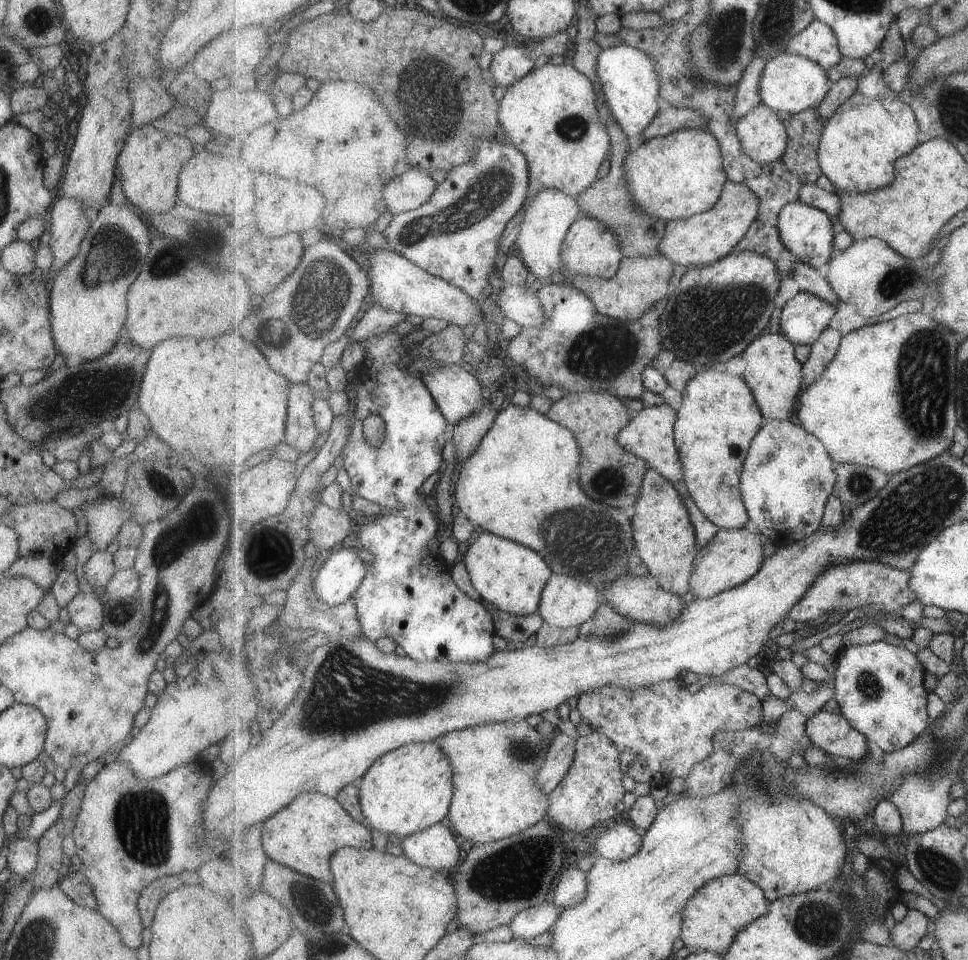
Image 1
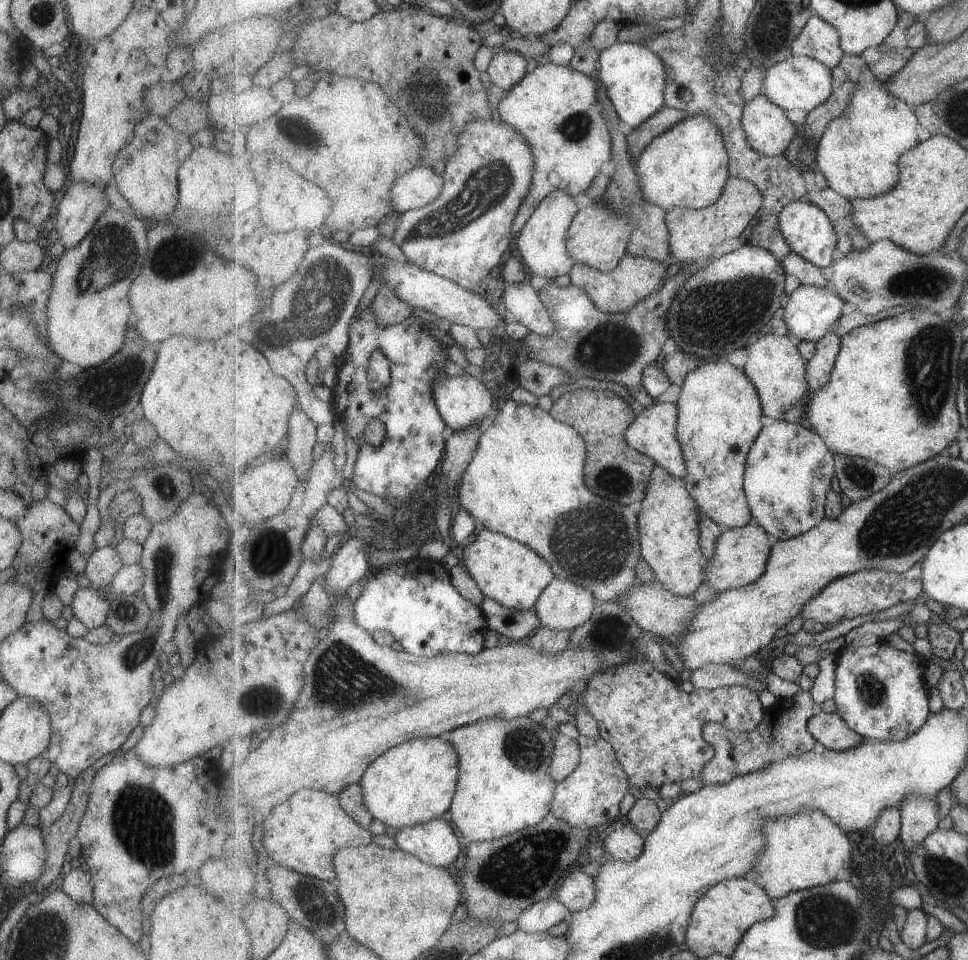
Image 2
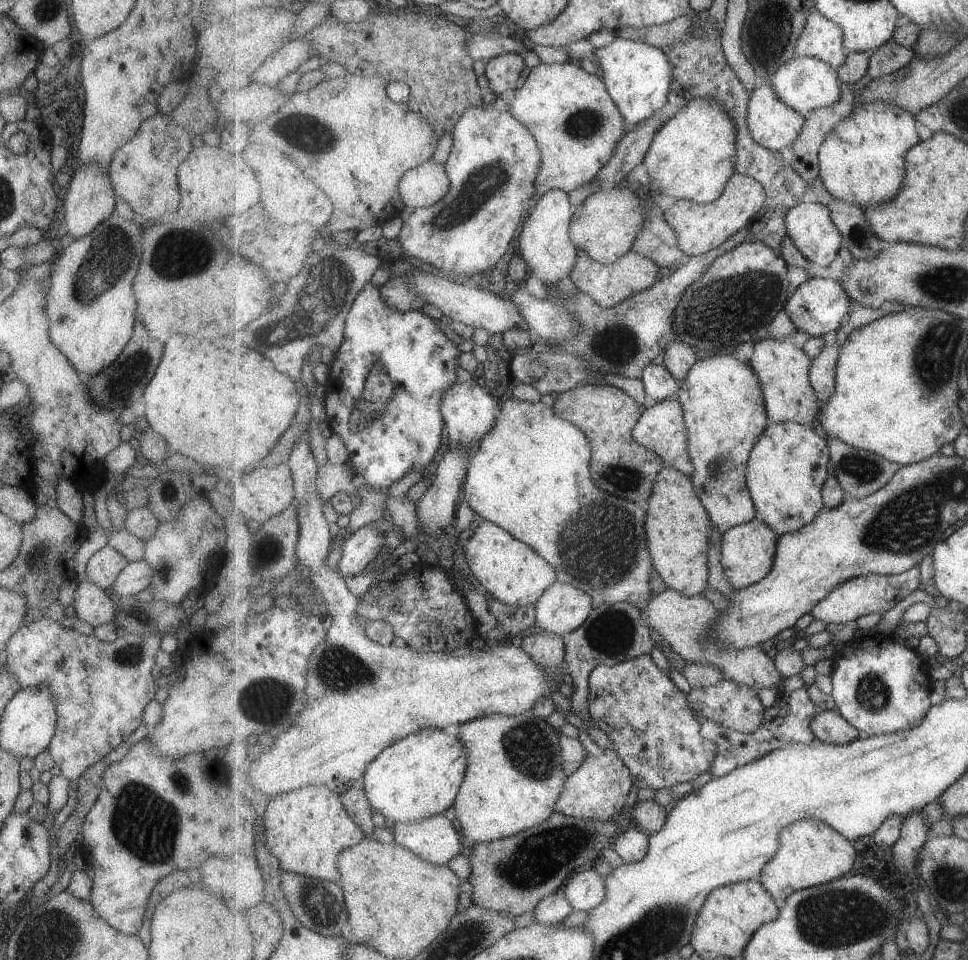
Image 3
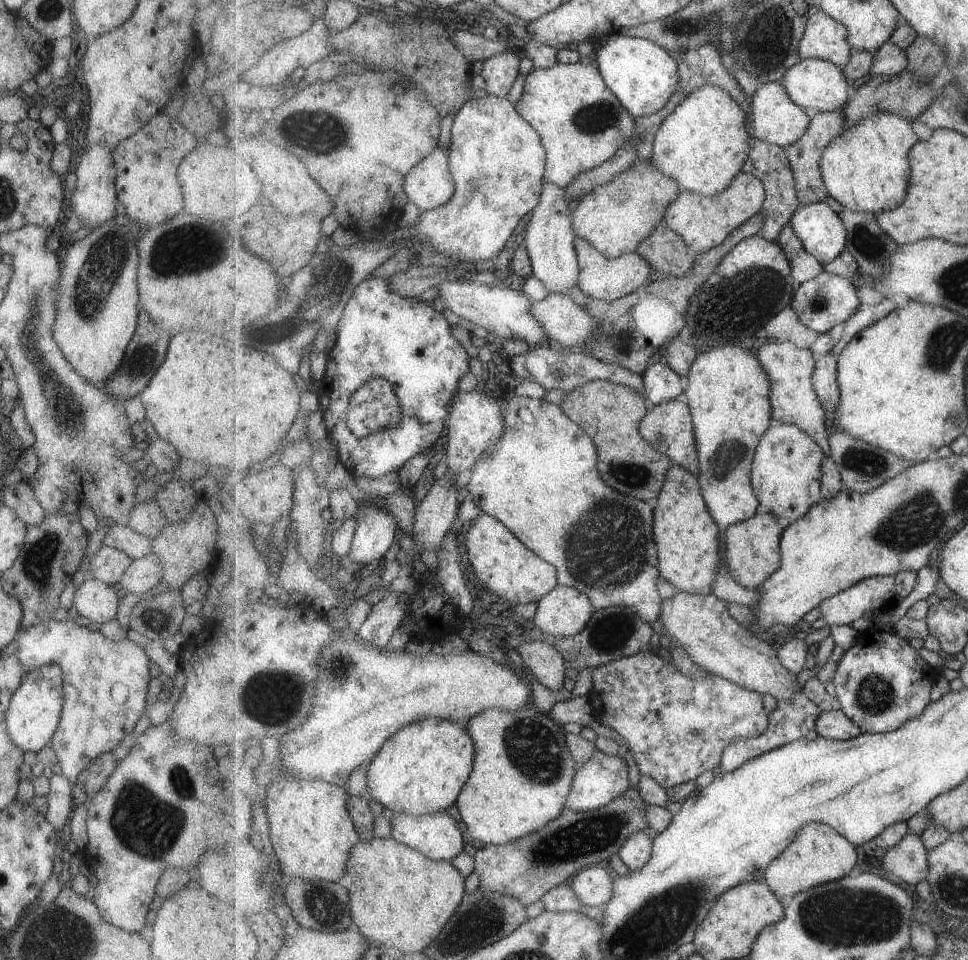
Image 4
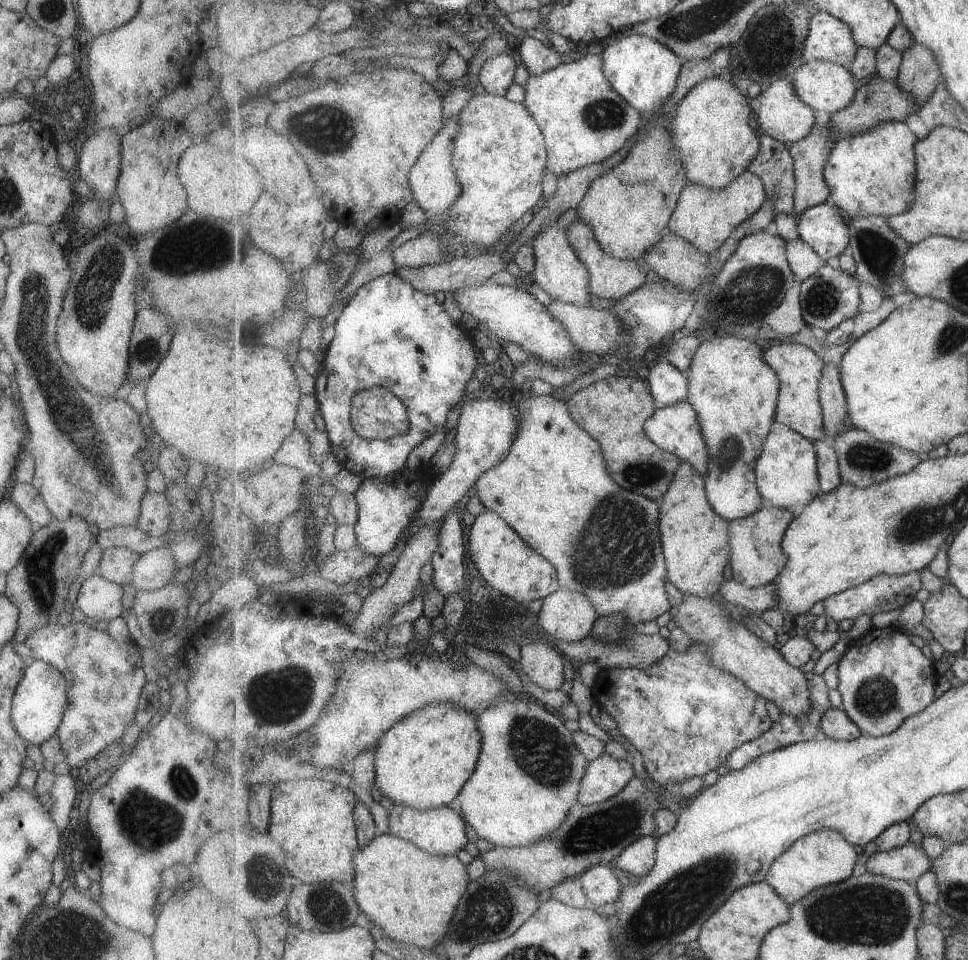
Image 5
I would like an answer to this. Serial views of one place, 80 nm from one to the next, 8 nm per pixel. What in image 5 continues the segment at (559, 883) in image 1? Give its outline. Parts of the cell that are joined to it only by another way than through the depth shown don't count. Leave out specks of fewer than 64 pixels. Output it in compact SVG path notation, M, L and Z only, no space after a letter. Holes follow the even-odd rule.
M594 865L579 878L592 907L615 904L619 900L624 880L615 865Z

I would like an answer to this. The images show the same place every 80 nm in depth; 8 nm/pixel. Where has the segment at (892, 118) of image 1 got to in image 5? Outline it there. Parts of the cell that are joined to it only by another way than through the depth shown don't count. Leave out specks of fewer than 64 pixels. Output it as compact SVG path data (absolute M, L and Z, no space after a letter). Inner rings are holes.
M903 121L879 124L869 132L861 132L853 138L843 138L831 150L825 180L829 184L834 205L855 216L894 216L909 210L915 204L917 136Z

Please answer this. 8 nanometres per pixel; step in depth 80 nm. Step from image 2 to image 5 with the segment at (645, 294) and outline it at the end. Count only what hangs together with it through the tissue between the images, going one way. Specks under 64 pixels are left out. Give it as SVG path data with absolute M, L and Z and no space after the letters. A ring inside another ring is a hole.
M576 220L569 227L569 239L581 262L587 266L591 282L589 282L589 292L600 299L618 300L627 297L645 285L645 270L643 270L643 260L635 258L611 257L605 254L602 246L593 234L593 228L581 220Z

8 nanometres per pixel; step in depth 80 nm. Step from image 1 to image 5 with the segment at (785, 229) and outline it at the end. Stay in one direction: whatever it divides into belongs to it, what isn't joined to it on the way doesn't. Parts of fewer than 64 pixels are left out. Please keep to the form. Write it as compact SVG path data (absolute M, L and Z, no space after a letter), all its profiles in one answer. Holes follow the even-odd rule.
M820 203L798 216L800 238L825 262L848 251L849 225L836 205Z

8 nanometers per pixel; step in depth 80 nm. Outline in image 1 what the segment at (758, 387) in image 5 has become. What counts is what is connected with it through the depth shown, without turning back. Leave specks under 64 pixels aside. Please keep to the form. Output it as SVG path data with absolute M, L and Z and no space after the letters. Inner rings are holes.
M723 367L701 370L687 384L676 423L676 443L684 470L683 486L697 502L699 509L721 529L739 530L749 525L749 514L742 496L744 466L754 442L763 426L763 414L749 384L742 376L731 376Z

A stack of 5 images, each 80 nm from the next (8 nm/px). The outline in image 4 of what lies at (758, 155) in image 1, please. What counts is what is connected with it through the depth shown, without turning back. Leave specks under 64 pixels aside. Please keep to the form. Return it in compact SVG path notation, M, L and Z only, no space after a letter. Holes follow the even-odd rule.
M780 80L761 85L751 100L752 128L755 138L783 148L792 146L799 138L805 136L812 118L807 116L807 109L801 108L789 98Z

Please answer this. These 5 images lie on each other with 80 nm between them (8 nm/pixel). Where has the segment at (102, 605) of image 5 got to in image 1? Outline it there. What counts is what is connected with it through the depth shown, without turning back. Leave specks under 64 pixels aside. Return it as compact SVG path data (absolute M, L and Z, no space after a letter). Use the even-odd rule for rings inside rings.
M97 591L78 592L71 598L66 608L69 622L77 626L81 633L101 629L103 606Z

